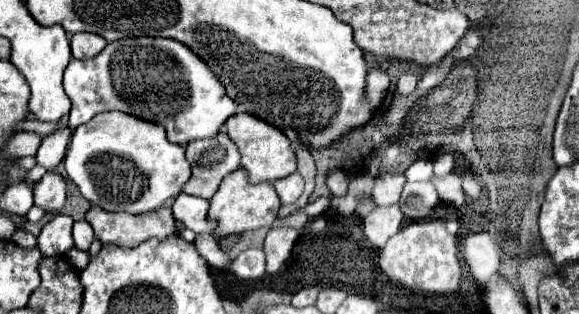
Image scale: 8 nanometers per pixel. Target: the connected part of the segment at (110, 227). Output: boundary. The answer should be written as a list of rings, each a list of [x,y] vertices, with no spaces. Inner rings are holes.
[[[91,207],[85,219],[93,227],[95,237],[103,245],[113,243],[119,247],[137,247],[139,243],[151,237],[167,239],[177,233],[175,217],[169,207],[161,207],[145,215],[109,213],[109,211]]]

